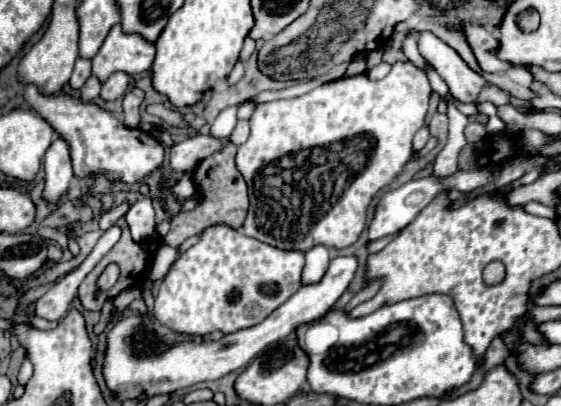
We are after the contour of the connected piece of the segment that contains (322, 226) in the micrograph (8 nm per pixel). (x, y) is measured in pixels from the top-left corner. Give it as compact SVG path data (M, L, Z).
M405 61L395 63L391 73L379 81L361 73L335 79L295 99L257 105L249 119L249 139L235 157L251 201L243 233L279 249L307 251L311 245L337 249L353 245L365 227L365 211L375 193L389 185L411 159L413 135L425 123L429 95L431 87L425 73Z

